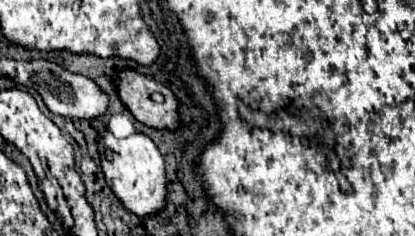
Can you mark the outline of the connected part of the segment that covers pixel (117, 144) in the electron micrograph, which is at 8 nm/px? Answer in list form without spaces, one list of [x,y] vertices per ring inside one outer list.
[[[106,129],[102,131],[100,151],[102,151],[102,171],[106,175],[106,183],[128,211],[132,211],[140,219],[146,219],[146,217],[154,217],[158,211],[166,207],[168,201],[166,161],[160,149],[156,147],[156,143],[148,135],[134,133],[126,139],[116,139]]]

